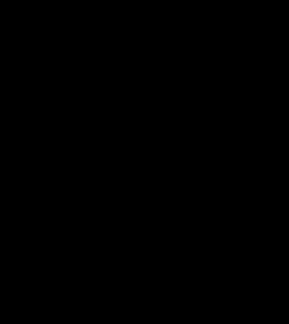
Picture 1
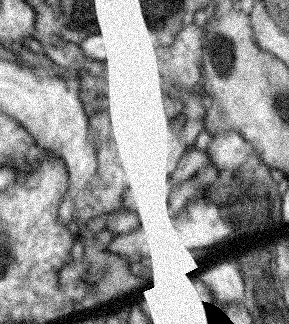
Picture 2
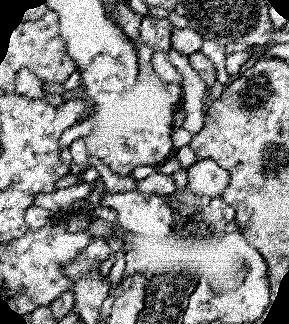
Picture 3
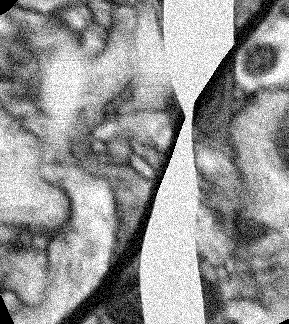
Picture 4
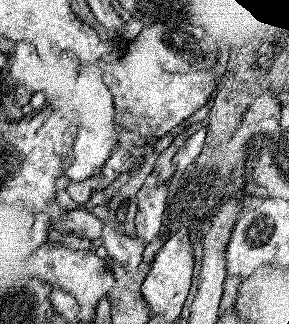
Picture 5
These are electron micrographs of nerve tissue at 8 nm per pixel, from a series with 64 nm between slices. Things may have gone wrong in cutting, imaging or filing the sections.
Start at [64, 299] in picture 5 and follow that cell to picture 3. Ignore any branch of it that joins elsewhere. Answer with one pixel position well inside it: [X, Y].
[65, 303]

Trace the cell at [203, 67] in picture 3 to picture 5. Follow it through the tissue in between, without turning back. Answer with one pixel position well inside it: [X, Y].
[150, 101]

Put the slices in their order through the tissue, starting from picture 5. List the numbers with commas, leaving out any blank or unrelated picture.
5, 4, 2, 3

